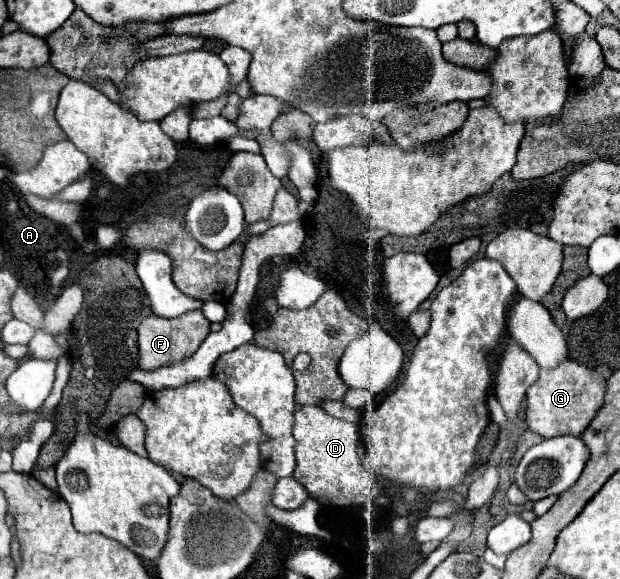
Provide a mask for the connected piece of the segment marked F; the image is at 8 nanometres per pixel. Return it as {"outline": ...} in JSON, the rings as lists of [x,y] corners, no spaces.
{"outline":[[[199,310],[185,312],[183,316],[177,316],[173,320],[165,320],[165,318],[151,314],[139,324],[137,334],[139,334],[139,342],[137,342],[139,368],[141,370],[157,370],[161,366],[171,366],[171,364],[177,364],[177,362],[191,358],[191,354],[197,352],[199,344],[209,334],[209,320]]]}

